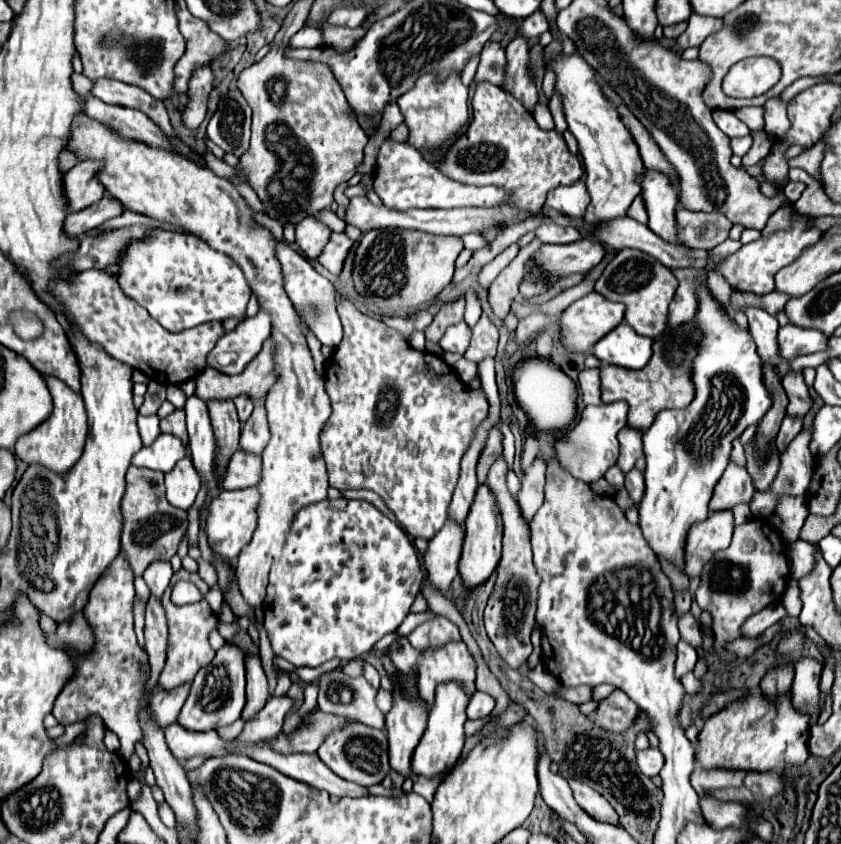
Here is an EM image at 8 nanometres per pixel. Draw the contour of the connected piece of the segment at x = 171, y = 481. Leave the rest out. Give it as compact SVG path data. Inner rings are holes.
M189 457L181 459L175 469L171 473L165 475L165 489L167 489L167 499L173 507L179 507L183 511L187 511L199 491L201 479L191 463Z

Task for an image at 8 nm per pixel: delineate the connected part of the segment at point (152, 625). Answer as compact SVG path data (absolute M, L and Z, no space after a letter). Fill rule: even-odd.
M153 595L147 601L147 613L145 613L145 651L147 651L149 663L151 663L149 691L153 691L157 685L159 673L165 665L165 653L167 653L165 611L161 607L161 601Z

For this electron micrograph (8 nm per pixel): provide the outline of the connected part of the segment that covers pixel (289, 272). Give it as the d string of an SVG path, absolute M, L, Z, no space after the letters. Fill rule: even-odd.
M277 243L277 259L283 267L283 275L285 275L285 291L289 293L293 305L299 309L301 317L305 319L307 327L315 333L315 337L329 347L337 347L341 337L343 337L343 329L341 329L341 321L337 315L337 293L335 287L329 279L325 279L323 275L319 275L307 259L303 259L299 253L295 253L293 249L289 249L285 243Z

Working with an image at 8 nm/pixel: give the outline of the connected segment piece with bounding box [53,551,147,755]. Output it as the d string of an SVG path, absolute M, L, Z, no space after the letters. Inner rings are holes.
M119 551L113 563L97 579L83 609L89 625L93 627L97 645L89 657L77 659L77 675L63 687L53 707L53 715L61 725L77 723L97 713L105 727L119 737L121 755L133 755L135 741L141 739L141 727L137 721L137 709L141 701L139 677L141 665L147 663L133 631L133 597L133 571L125 553Z

